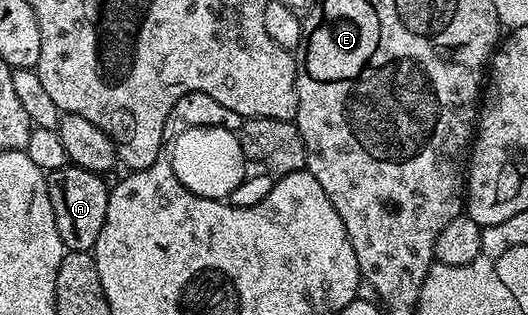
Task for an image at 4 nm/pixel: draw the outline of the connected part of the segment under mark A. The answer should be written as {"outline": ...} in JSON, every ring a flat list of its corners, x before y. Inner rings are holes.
{"outline":[[68,165,47,175,49,201,53,205,53,217,67,251,90,252,97,237,101,237,101,225,105,225,105,209,109,209,109,187,103,184,104,176]]}

